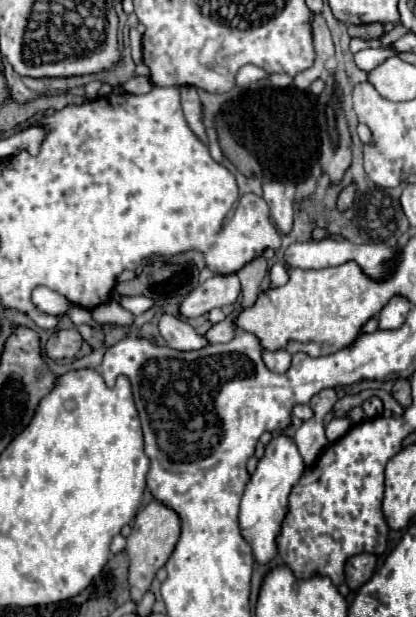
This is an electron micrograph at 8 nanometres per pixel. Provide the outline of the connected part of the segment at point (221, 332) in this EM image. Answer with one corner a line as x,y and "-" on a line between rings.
239,309
233,313
233,317
225,319
223,323
211,325
211,327
207,329
207,333
203,333
203,337
205,337
211,345
213,345
213,343
227,343
227,341
231,341
233,335
235,335
235,323
233,323
233,319
235,319
237,313
239,313

